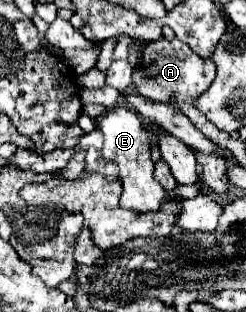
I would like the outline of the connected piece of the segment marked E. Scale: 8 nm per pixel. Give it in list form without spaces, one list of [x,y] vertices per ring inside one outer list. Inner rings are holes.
[[[128,108],[108,110],[102,116],[98,128],[104,132],[104,146],[102,146],[100,156],[104,158],[104,162],[114,162],[120,168],[120,182],[122,182],[120,208],[132,210],[138,214],[158,212],[162,208],[162,204],[169,198],[179,196],[183,199],[192,199],[200,194],[198,184],[194,184],[194,186],[178,185],[173,190],[164,190],[160,186],[160,182],[154,178],[154,162],[150,160],[150,144],[148,144],[146,130],[142,128],[140,116],[136,116],[132,110],[128,110]]]

